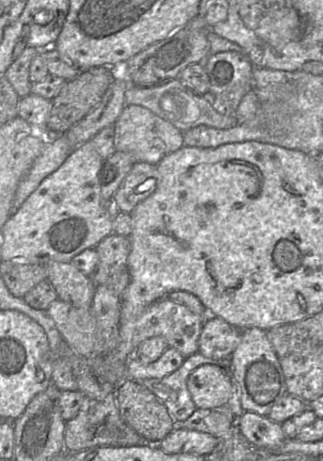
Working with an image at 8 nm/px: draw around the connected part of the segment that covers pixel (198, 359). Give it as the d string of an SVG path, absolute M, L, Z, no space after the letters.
M196 352L185 358L182 365L163 378L143 379L140 382L150 390L167 408L176 423L182 423L197 409L187 387L192 371L201 365L218 365L222 369L230 366L229 359L211 359Z

